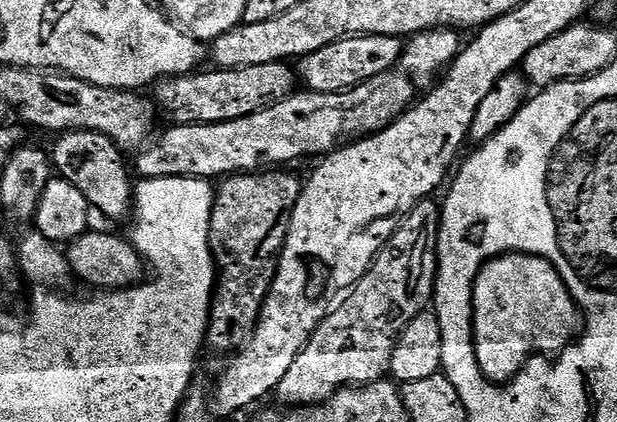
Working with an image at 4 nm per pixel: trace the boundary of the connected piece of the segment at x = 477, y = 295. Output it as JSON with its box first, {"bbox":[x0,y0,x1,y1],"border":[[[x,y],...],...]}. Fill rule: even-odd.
{"bbox":[472,252,582,384],"border":[[[514,252],[488,261],[472,283],[472,343],[476,346],[478,366],[493,384],[507,384],[522,370],[530,357],[537,354],[559,354],[577,339],[582,328],[580,309],[562,282],[558,270],[540,256]]]}

